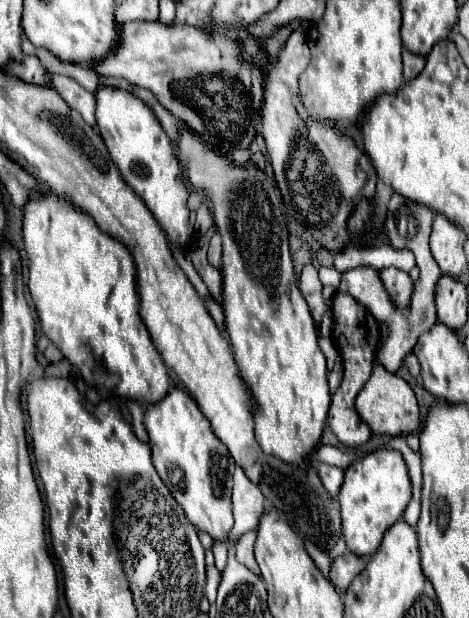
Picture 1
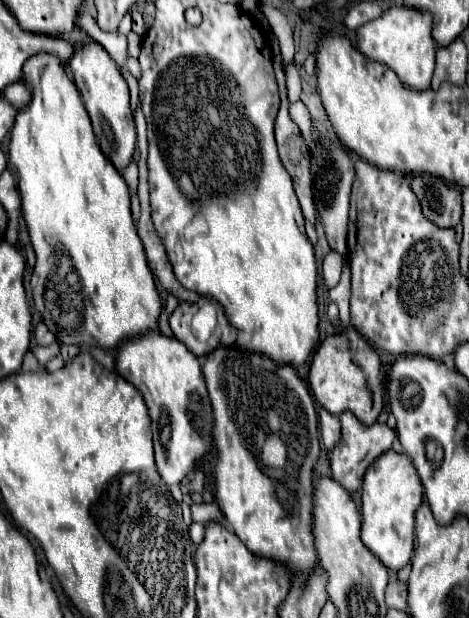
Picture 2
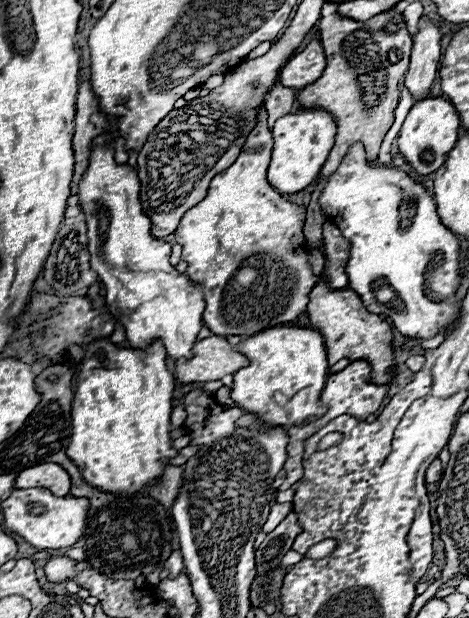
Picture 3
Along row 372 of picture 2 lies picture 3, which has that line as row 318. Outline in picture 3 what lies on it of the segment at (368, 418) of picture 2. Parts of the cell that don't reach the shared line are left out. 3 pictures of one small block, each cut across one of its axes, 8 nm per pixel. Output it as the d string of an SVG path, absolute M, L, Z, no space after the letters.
M320 280L314 290L310 292L310 304L308 304L308 318L314 328L320 330L324 336L324 344L328 350L328 362L330 366L336 364L342 358L352 360L366 360L372 368L368 380L372 384L390 384L394 374L394 352L392 352L392 328L386 320L382 320L378 314L368 312L362 306L362 300L352 290L332 290L326 280Z

